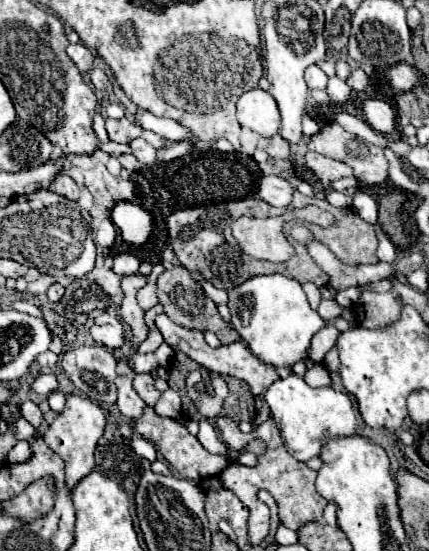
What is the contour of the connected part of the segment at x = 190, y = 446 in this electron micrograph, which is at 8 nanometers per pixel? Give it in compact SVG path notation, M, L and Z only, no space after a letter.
M145 407L145 413L143 413L143 417L139 417L139 419L135 421L135 427L137 427L137 431L139 431L147 441L151 441L151 443L155 445L155 449L171 463L171 467L173 467L175 471L179 471L179 475L181 475L183 479L199 481L199 479L203 479L203 477L219 475L221 469L227 467L227 463L229 463L227 457L207 453L207 451L201 447L201 443L197 441L197 437L193 437L193 435L187 431L187 427L185 427L183 423L177 423L177 421L173 421L173 419L169 419L169 417L159 417L159 415L153 411L153 407Z

